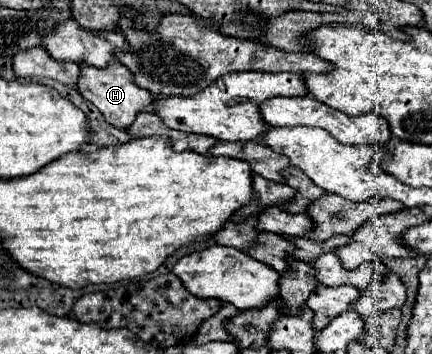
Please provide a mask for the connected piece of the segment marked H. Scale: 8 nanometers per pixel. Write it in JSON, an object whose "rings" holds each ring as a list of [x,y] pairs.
{"rings":[[[111,61],[109,67],[105,67],[105,69],[81,65],[77,89],[87,101],[91,101],[103,113],[107,123],[111,123],[113,127],[119,127],[119,129],[127,129],[141,111],[153,109],[153,103],[157,99],[151,91],[137,87],[137,83],[133,83],[133,73],[127,67],[123,67],[119,61]]]}

